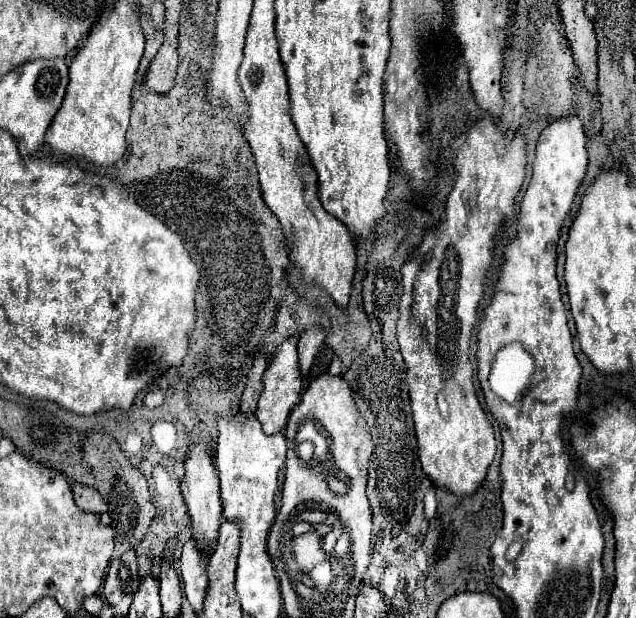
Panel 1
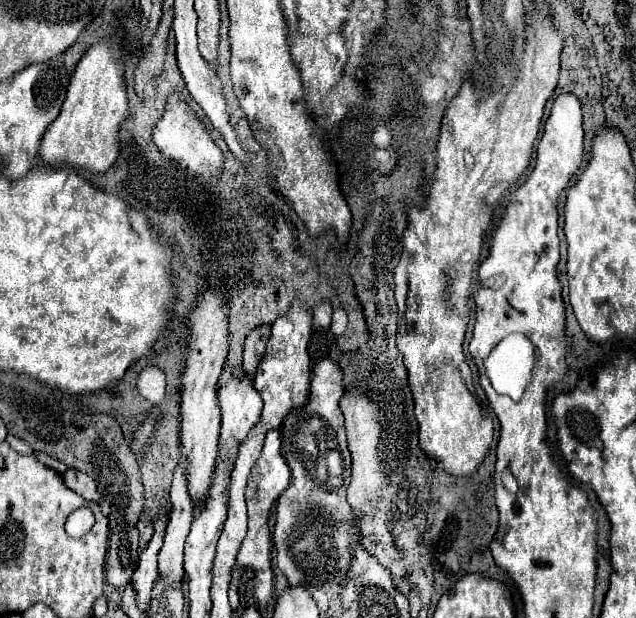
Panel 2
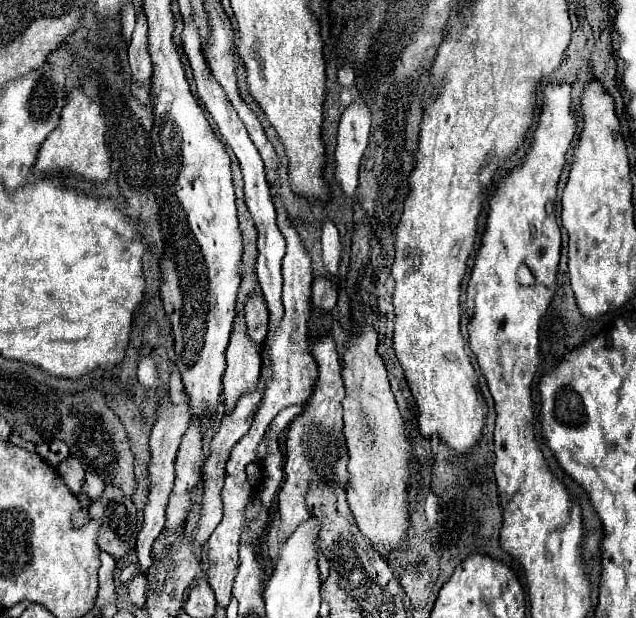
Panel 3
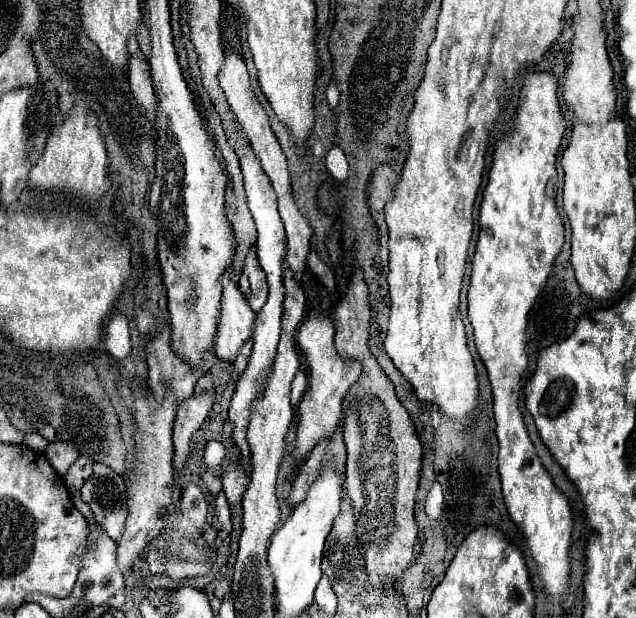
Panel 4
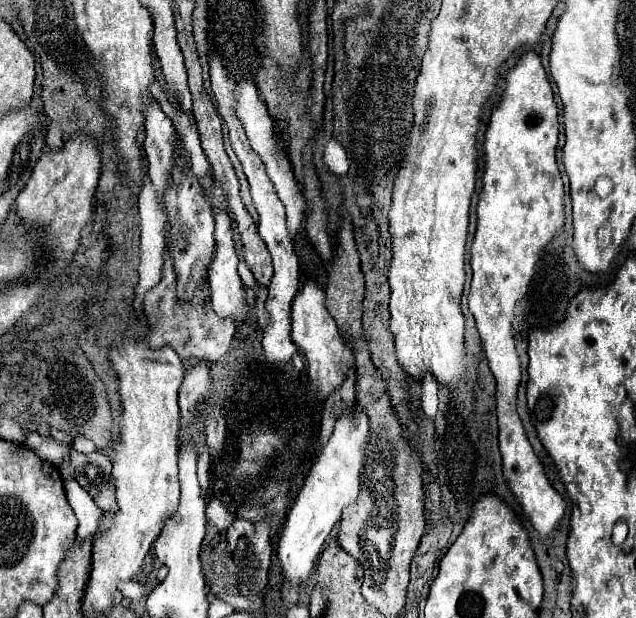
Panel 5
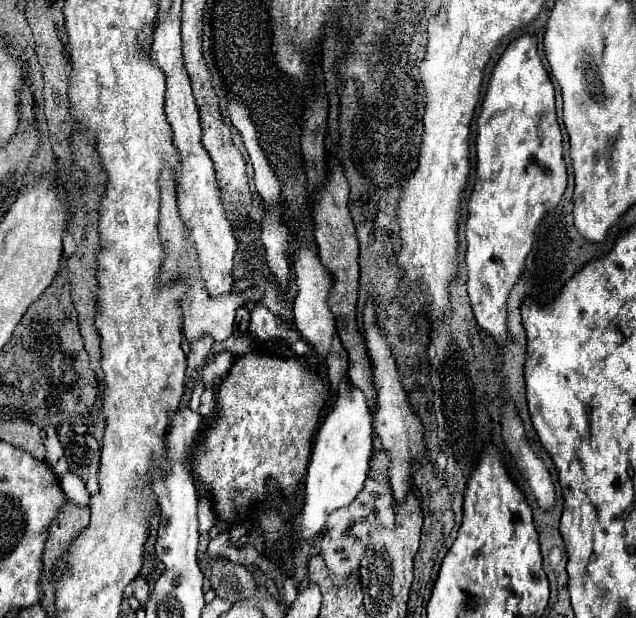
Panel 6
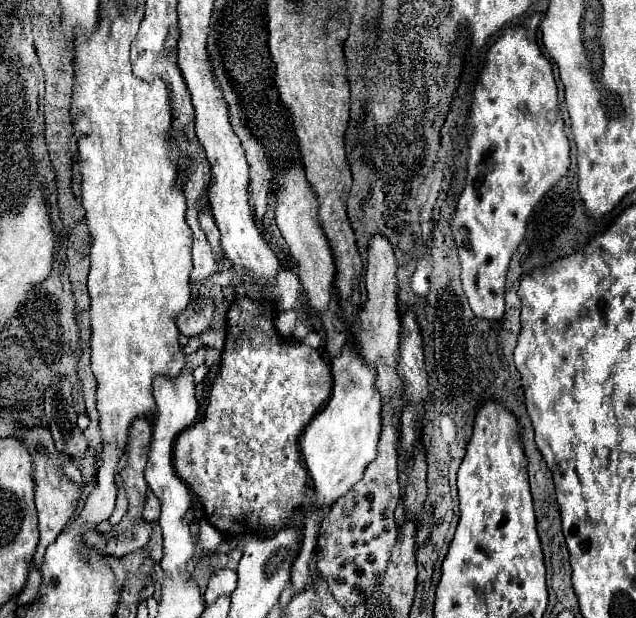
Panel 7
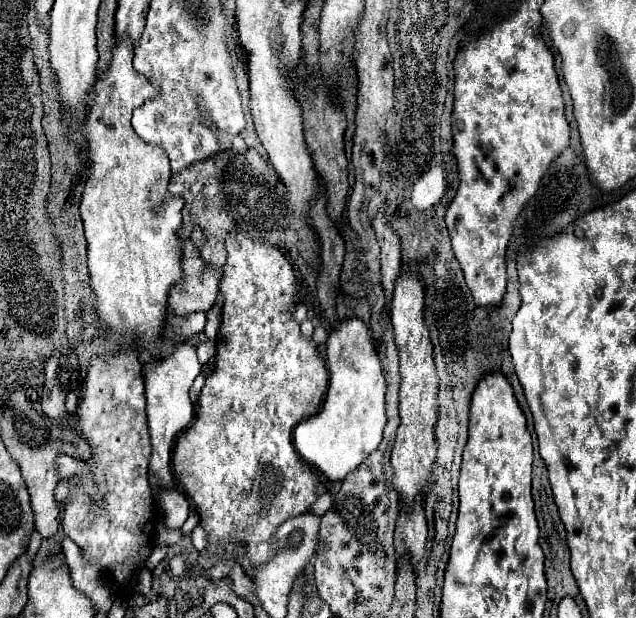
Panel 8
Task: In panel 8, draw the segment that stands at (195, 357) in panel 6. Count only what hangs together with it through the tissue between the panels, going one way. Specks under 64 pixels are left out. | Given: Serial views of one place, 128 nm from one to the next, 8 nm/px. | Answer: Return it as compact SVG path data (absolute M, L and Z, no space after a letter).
M184 240L184 286L180 290L172 290L168 298L168 308L176 316L190 316L194 312L208 312L218 296L220 274L210 268L192 246L190 240Z

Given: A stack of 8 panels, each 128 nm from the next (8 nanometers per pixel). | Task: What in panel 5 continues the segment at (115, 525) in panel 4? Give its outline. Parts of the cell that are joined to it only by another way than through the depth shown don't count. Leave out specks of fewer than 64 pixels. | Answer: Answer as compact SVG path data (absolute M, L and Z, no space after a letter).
M76 450L70 452L70 462L76 468L78 484L88 490L92 500L100 506L100 510L114 514L116 512L116 486L112 480L112 462L102 452L92 454L78 454Z

